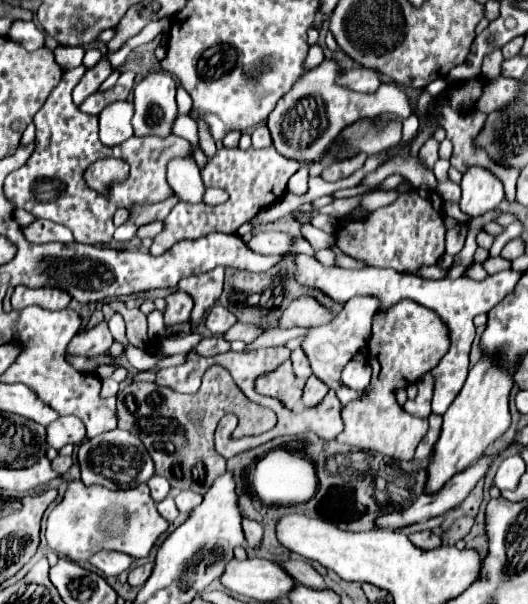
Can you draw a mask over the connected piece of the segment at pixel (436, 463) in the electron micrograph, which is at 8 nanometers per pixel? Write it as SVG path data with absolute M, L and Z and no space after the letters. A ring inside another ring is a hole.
M480 358L480 362L470 370L464 388L456 396L456 400L450 404L450 408L444 412L444 424L442 434L438 442L434 444L434 450L428 458L428 478L424 492L436 494L440 488L458 472L474 464L488 444L494 444L508 428L510 428L510 410L508 410L508 396L512 390L512 376L496 364L494 358Z

